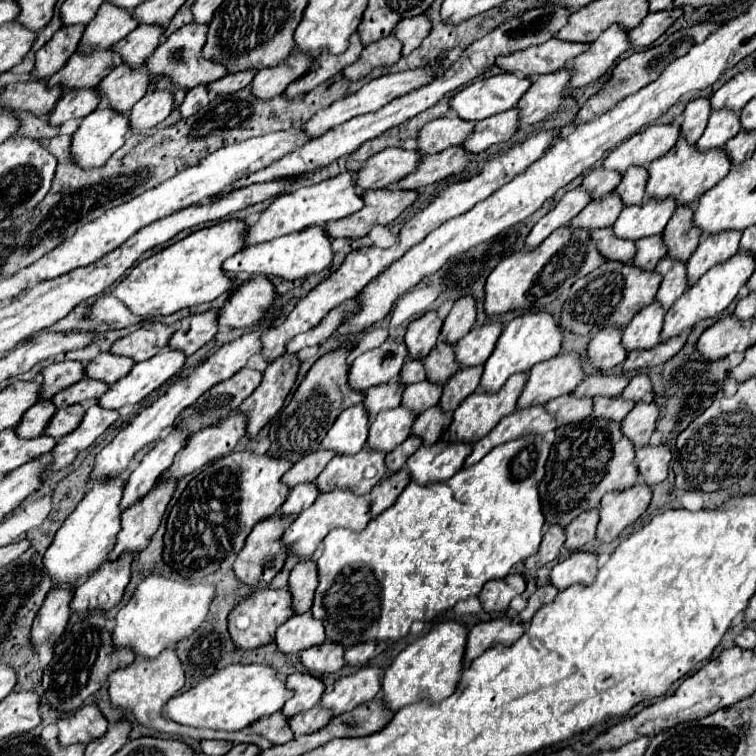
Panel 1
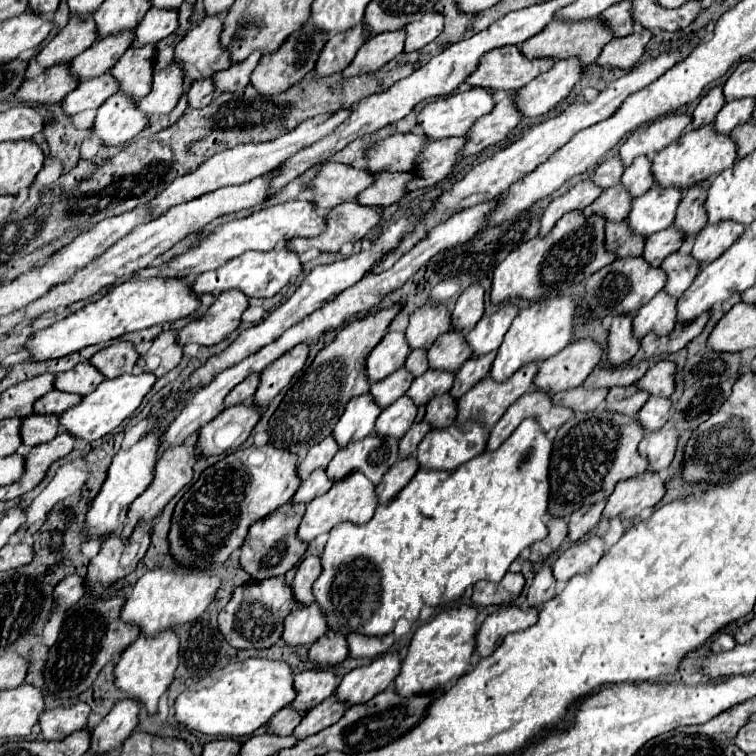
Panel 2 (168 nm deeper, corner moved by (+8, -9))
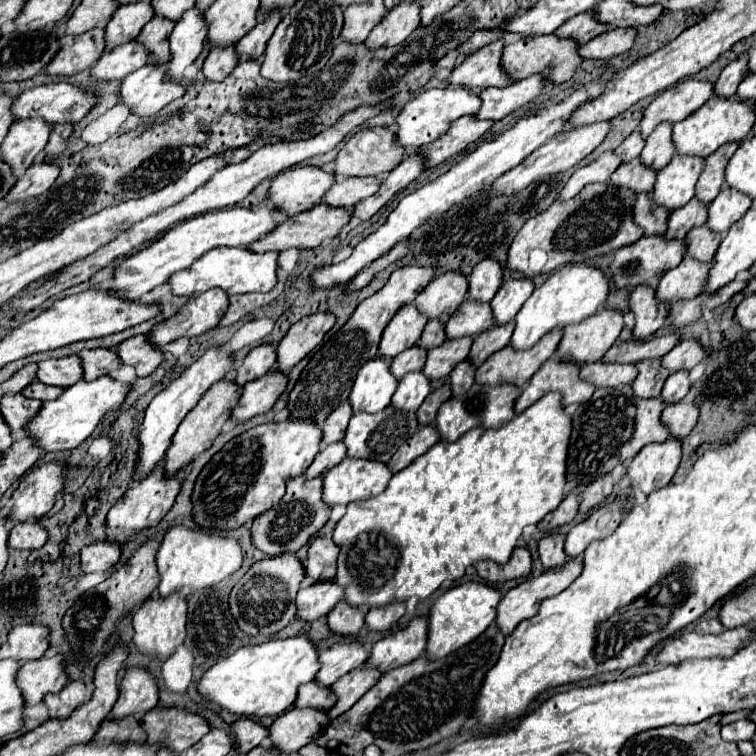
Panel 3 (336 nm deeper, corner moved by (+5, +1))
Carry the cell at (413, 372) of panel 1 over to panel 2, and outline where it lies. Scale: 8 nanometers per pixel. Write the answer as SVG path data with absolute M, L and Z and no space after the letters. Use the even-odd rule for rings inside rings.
M411 350L407 360L405 360L405 368L413 374L419 376L423 372L427 372L427 350Z

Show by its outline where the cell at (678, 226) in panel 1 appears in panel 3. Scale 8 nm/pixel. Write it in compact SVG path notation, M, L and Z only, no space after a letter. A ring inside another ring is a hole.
M724 144L722 148L718 148L718 152L714 152L714 156L706 158L706 166L696 184L696 198L702 204L708 206L718 196L724 182L724 168L732 158L732 154L736 152L736 148L738 144Z

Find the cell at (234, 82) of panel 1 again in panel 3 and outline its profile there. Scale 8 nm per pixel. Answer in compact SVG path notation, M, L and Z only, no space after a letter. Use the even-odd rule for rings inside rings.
M270 12L268 16L264 16L262 20L258 20L258 24L252 28L252 32L248 32L238 44L236 44L236 52L240 60L258 60L264 54L266 42L270 40L274 28L280 22L280 14Z

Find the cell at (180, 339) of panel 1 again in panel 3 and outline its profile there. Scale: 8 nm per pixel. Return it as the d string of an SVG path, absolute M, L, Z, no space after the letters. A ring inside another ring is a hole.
M148 334L124 340L118 346L118 356L124 364L132 364L138 376L152 374L164 362L164 354L150 342Z

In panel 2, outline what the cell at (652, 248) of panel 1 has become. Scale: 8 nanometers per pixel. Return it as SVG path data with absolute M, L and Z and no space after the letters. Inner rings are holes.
M669 226L669 228L657 232L655 236L647 238L643 258L647 258L647 262L657 268L657 266L661 266L661 262L663 262L669 254L677 252L683 242L685 242L683 232L679 232L677 226Z

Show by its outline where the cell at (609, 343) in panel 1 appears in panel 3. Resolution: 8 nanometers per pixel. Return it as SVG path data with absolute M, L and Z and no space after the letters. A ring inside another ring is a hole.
M638 286L630 294L630 312L636 318L636 324L632 328L634 340L646 340L656 330L660 330L666 322L668 308L658 308L654 304L654 290L646 286Z

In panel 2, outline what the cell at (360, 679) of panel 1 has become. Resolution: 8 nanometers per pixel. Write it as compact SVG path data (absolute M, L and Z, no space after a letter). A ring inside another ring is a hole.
M389 650L381 656L377 656L371 664L359 666L351 670L349 674L343 676L335 698L341 702L347 702L349 706L353 704L363 704L389 688L397 674L401 670L401 656L397 650Z

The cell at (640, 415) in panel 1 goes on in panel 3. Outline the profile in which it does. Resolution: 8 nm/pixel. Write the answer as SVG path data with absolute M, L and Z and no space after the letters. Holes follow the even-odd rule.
M680 370L680 372L668 376L668 380L664 382L664 388L660 392L660 398L664 400L664 404L676 404L686 396L688 390L690 390L688 372Z

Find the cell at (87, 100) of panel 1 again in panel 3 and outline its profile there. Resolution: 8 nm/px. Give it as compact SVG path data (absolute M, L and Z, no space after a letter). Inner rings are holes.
M134 42L118 46L116 50L104 52L100 60L90 68L92 80L122 80L126 74L142 68L146 64L146 52L142 48L134 48Z

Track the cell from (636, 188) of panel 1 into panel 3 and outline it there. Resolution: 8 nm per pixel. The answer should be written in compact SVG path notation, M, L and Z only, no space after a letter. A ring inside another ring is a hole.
M658 124L658 128L646 138L646 146L640 154L640 160L646 168L662 170L674 156L674 144L672 144L672 126L670 124Z

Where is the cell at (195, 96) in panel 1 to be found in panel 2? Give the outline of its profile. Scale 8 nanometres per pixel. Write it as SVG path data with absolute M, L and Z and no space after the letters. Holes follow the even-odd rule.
M213 78L195 80L189 94L187 94L189 96L189 106L203 108L215 98L215 94L217 94L217 90L215 90L215 84L213 84Z

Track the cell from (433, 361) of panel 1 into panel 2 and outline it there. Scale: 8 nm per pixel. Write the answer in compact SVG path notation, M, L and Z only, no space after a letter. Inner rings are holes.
M449 330L441 334L427 352L429 366L433 370L457 372L465 360L471 358L471 348L463 342L463 332Z

